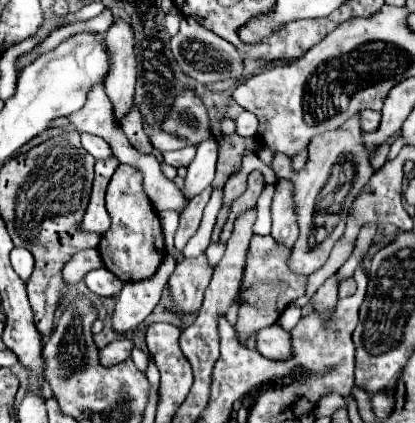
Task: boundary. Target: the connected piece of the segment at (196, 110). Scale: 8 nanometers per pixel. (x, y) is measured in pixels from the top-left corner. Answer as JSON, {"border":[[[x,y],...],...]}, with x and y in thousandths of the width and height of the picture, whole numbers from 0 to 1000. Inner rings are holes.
{"border":[[[441,210],[422,229],[412,262],[402,262],[388,291],[388,305],[407,319],[422,319],[451,333],[451,343],[465,343],[465,348],[513,324],[499,258],[465,210]]]}

